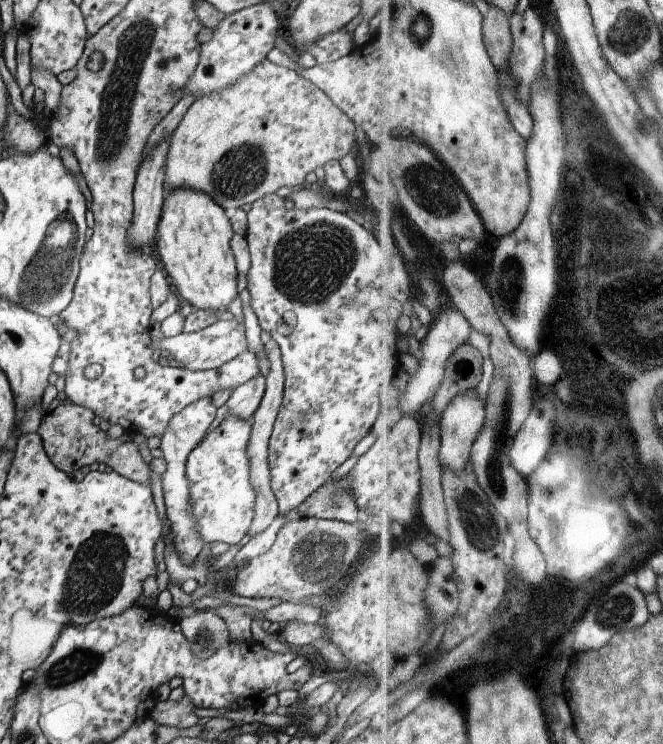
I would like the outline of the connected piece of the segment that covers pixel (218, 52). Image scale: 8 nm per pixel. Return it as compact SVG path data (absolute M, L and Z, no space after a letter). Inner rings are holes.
M260 3L224 17L214 29L212 40L201 44L199 63L183 94L194 93L198 98L206 93L220 91L266 59L268 52L275 47L275 36L278 35L278 18L270 5Z

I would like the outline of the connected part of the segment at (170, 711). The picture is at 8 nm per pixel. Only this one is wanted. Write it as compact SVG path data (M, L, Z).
M184 695L180 701L157 702L150 711L152 718L160 725L174 728L190 728L197 724L198 717L194 710L196 706L191 703L188 695Z

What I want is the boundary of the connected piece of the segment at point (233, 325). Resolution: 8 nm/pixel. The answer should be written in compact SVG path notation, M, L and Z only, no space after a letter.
M230 316L204 329L189 333L182 332L176 335L176 338L162 339L162 348L166 348L178 362L182 362L184 367L193 371L220 368L234 357L246 352L247 346L245 324Z

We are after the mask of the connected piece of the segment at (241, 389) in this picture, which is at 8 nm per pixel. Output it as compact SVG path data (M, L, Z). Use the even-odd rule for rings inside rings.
M258 373L248 382L237 386L226 404L230 415L236 415L243 419L252 418L259 407L265 391L265 377Z

